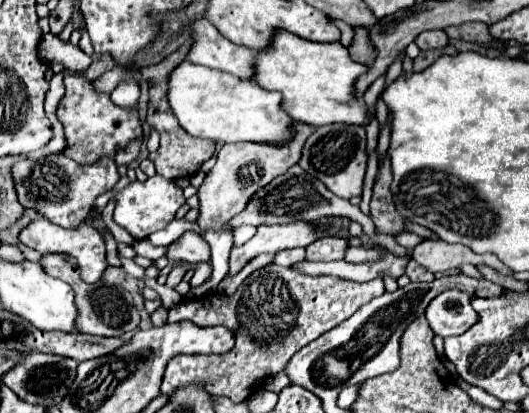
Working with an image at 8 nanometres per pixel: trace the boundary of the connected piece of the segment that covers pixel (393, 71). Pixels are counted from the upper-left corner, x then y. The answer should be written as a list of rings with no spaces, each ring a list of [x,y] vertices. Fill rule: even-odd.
[[[403,51],[398,59],[388,68],[386,73],[386,83],[384,89],[389,86],[403,72],[402,61],[406,57],[406,52]]]

